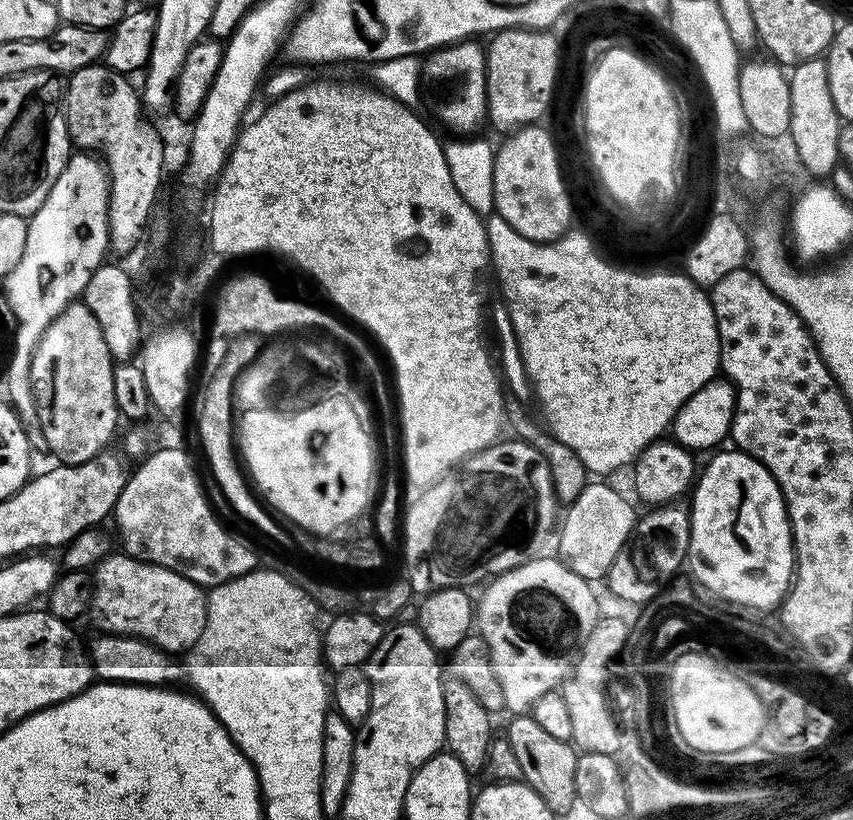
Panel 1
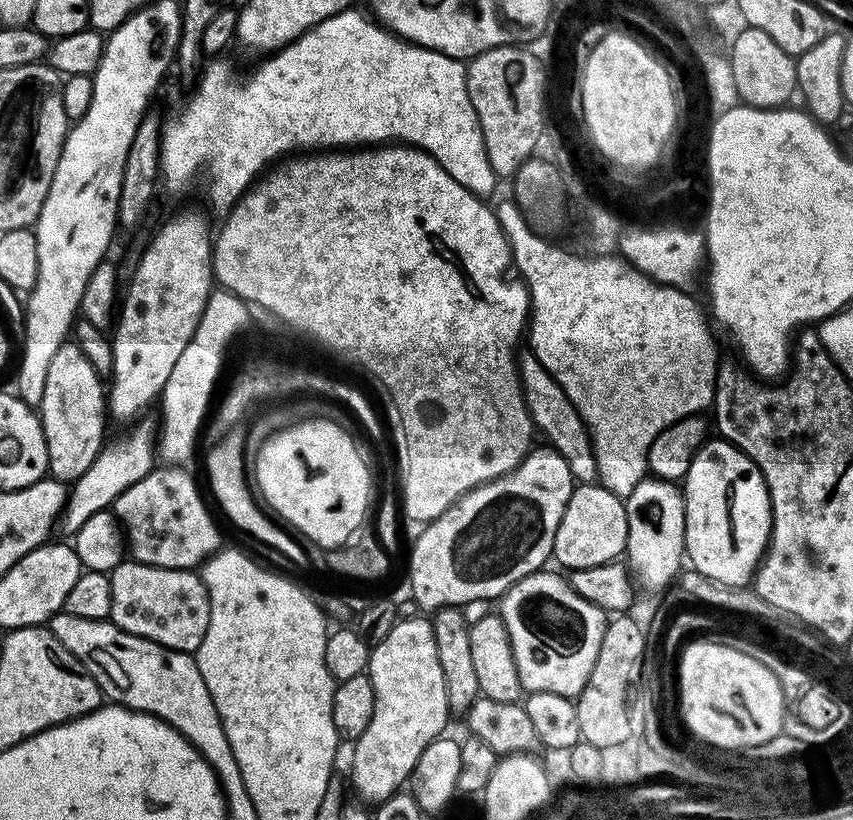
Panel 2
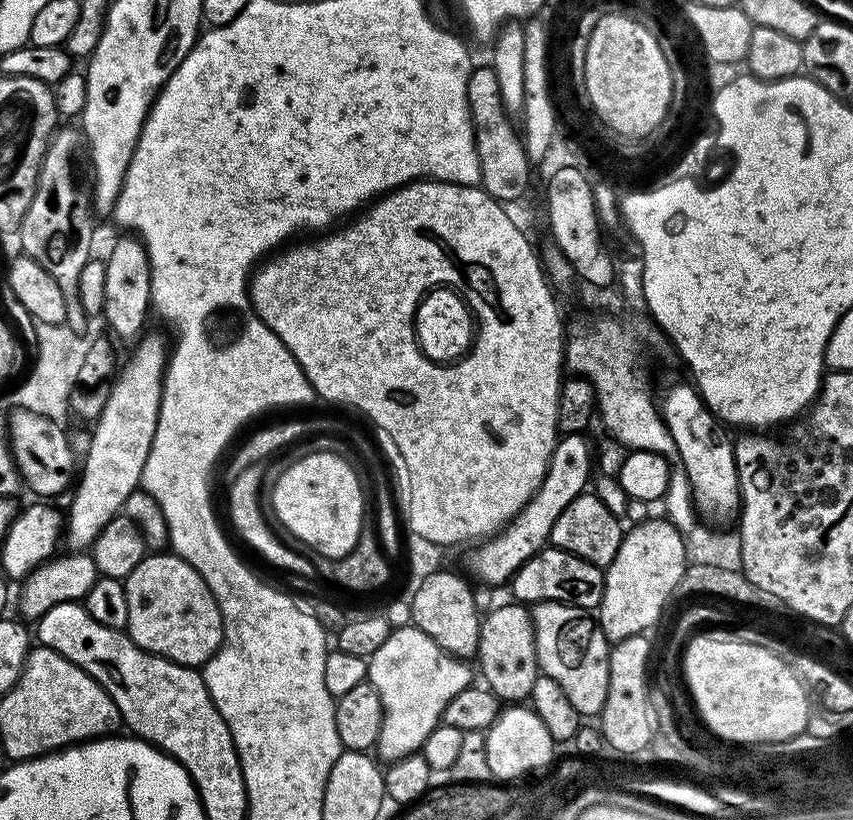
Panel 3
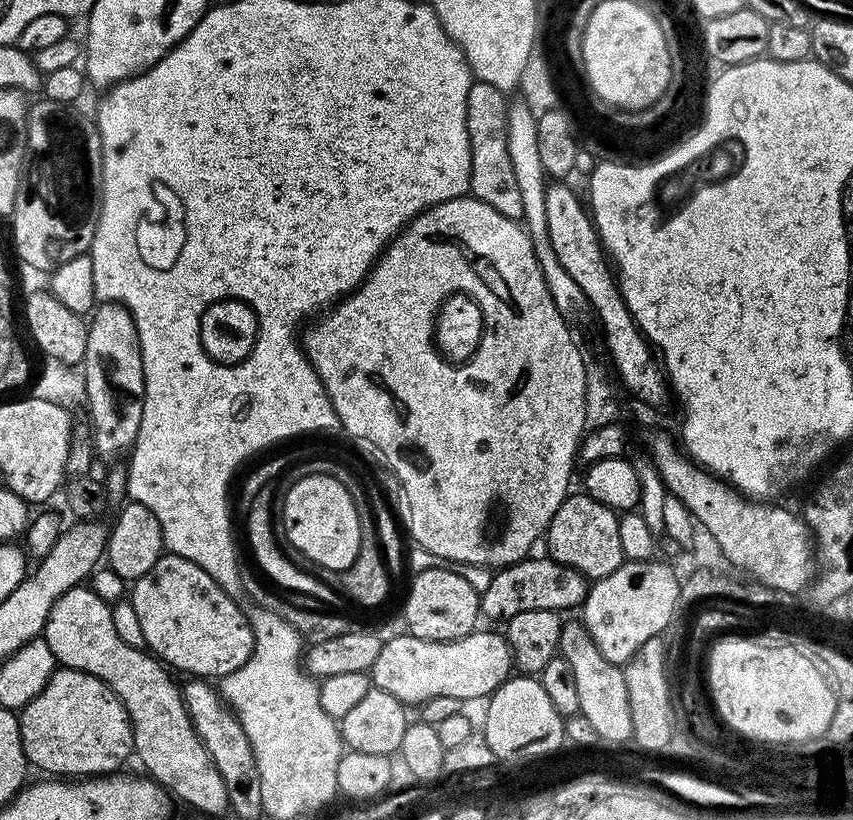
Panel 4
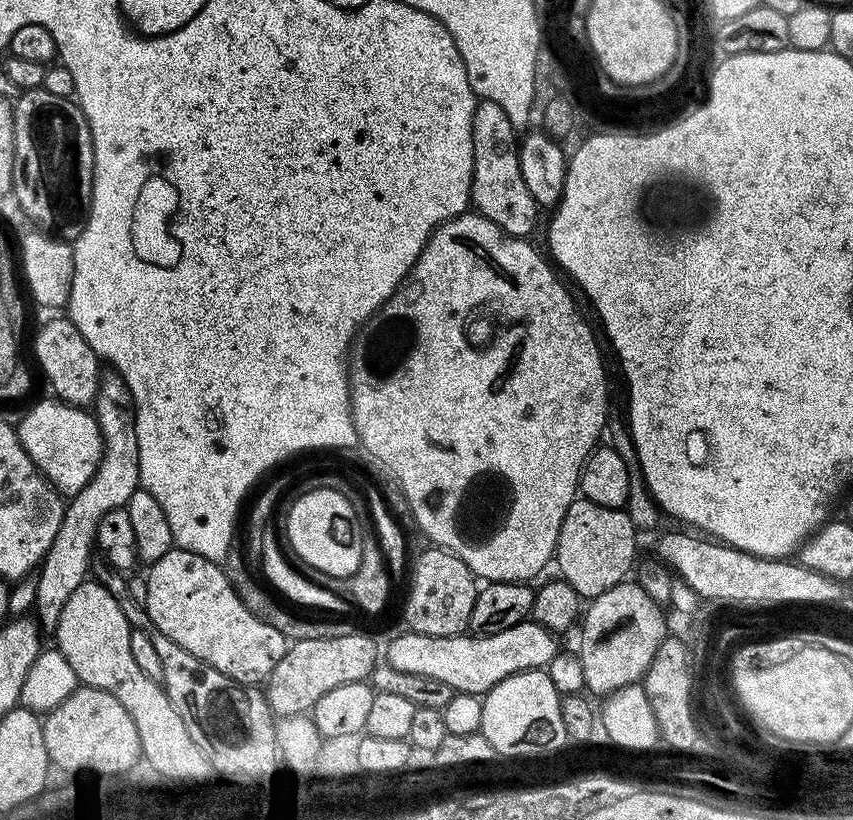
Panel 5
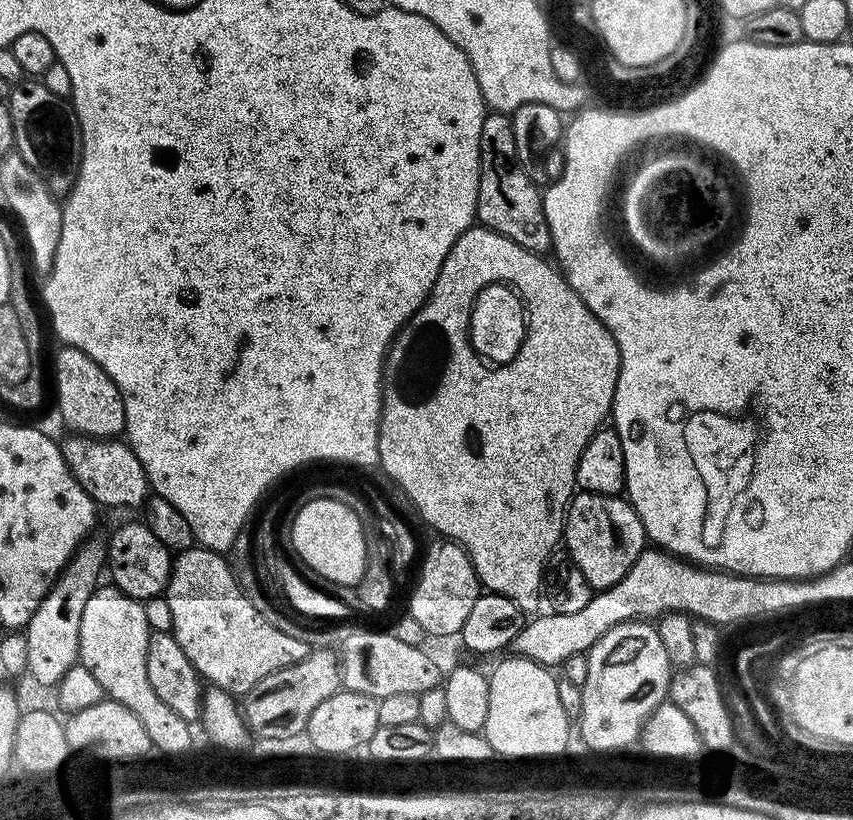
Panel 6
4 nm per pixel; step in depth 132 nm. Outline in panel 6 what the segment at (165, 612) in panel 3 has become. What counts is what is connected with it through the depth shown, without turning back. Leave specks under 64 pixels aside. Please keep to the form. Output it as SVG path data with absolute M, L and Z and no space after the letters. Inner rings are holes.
M199 546L179 553L172 561L166 595L170 602L172 637L182 646L182 654L190 658L199 676L213 688L243 697L270 674L308 656L310 649L306 642L282 634L282 630L270 626L254 610L236 581L231 563L221 553Z

